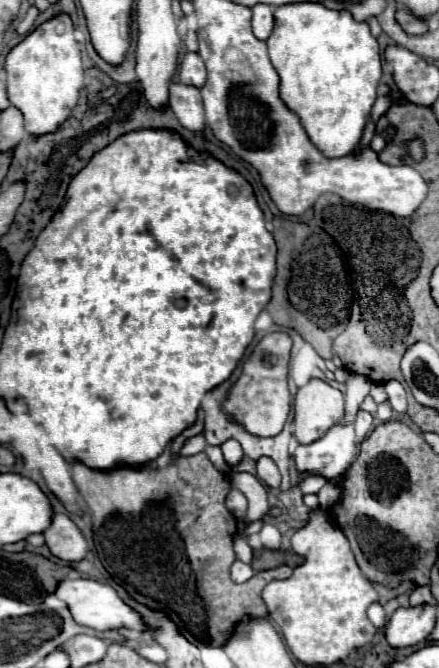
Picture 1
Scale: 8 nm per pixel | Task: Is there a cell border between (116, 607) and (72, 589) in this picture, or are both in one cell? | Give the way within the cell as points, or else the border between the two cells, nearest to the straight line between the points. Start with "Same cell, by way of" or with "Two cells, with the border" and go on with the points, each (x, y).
Same cell, by way of (92, 599)

